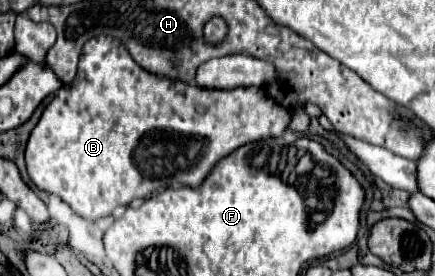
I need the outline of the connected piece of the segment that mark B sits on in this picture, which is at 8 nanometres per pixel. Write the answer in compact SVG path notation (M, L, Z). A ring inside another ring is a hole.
M99 35L95 39L89 39L83 45L81 57L79 57L79 71L77 71L77 79L73 79L69 85L63 85L53 99L49 101L49 105L45 107L39 123L35 125L35 129L31 131L31 137L27 141L27 149L25 149L25 163L27 163L27 173L31 177L31 181L41 189L47 191L51 195L61 197L77 215L97 221L101 217L107 217L113 213L115 207L125 207L129 205L133 199L143 199L145 195L153 193L159 187L197 187L201 185L201 181L207 177L207 173L213 169L213 165L229 155L231 151L235 151L237 147L263 139L263 137L271 137L271 135L281 135L289 125L289 113L285 107L281 107L277 101L273 101L263 89L259 87L237 87L237 89L229 89L229 91L215 91L215 89L199 89L197 85L189 85L189 83L181 83L181 81L171 81L171 79L163 79L159 75L151 75L145 69L141 69L129 55L129 51L119 43L119 39L111 39L109 35Z

